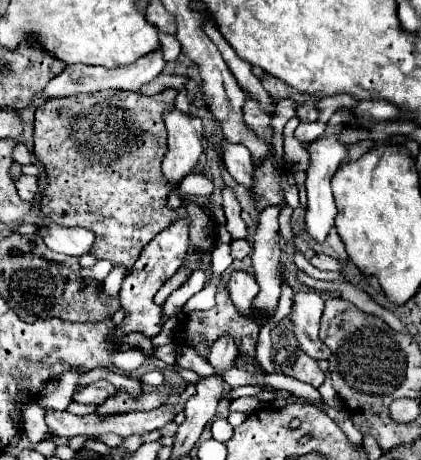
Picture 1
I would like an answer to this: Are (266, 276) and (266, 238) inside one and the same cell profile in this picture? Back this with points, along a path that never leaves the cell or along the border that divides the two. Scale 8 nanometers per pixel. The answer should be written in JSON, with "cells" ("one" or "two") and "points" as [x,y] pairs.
{"cells":"one","points":[[262,256]]}

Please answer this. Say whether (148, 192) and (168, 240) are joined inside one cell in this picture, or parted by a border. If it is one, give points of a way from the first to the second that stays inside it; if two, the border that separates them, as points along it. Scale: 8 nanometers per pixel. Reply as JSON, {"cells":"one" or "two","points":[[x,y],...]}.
{"cells":"two","points":[[149,244],[153,239],[157,238],[157,235],[161,234],[161,231],[165,231],[166,228],[170,227],[170,224],[181,219]]}

